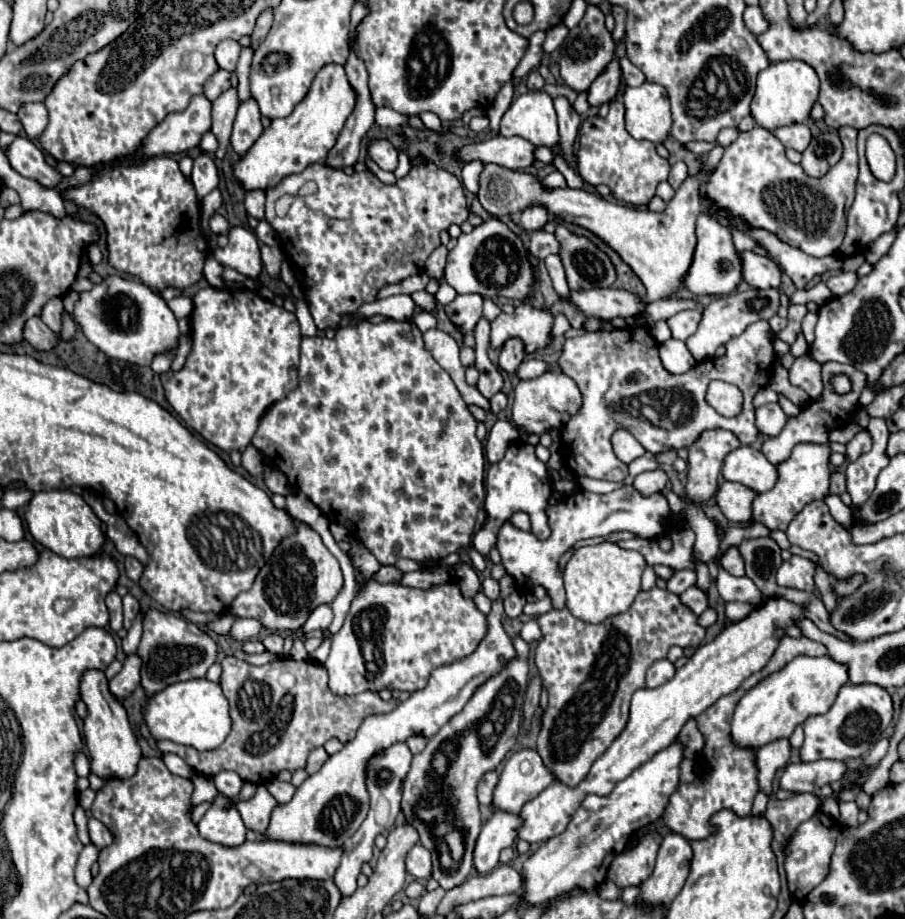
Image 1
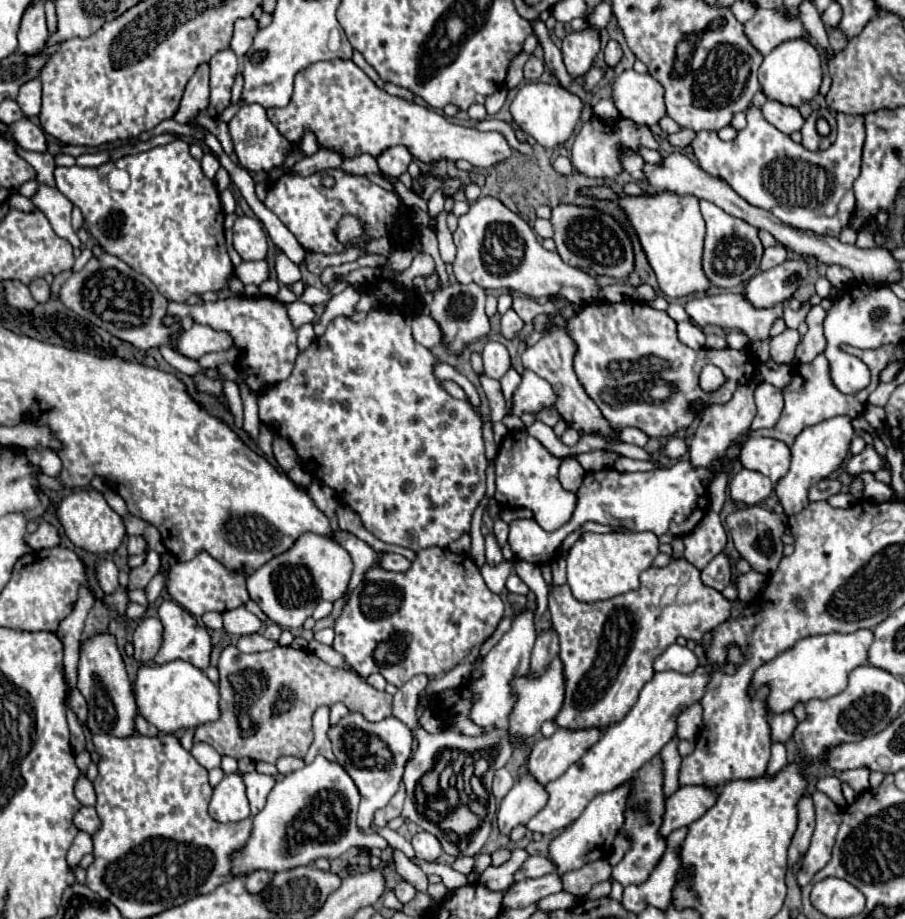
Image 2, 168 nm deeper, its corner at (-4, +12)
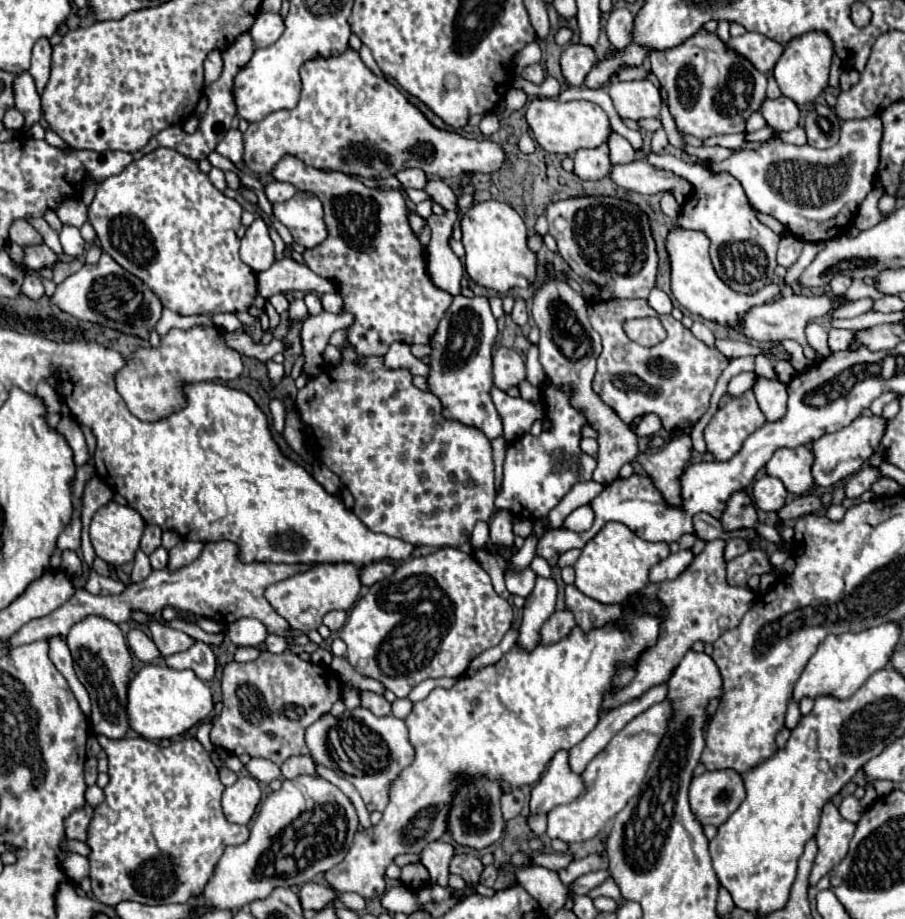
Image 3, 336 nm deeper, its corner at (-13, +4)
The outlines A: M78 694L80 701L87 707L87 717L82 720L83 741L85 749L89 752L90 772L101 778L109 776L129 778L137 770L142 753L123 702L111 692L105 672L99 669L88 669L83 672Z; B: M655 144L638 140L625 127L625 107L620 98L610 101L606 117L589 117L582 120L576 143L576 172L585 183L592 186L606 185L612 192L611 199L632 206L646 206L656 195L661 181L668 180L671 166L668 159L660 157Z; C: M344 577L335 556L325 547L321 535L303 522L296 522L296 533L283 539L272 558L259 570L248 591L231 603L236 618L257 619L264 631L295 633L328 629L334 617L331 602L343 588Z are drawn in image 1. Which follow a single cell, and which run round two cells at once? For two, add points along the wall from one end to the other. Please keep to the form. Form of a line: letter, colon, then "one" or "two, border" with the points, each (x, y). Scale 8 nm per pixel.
A: one
B: one
C: two, border (329, 604), (324, 603), (317, 606), (307, 617), (301, 630)

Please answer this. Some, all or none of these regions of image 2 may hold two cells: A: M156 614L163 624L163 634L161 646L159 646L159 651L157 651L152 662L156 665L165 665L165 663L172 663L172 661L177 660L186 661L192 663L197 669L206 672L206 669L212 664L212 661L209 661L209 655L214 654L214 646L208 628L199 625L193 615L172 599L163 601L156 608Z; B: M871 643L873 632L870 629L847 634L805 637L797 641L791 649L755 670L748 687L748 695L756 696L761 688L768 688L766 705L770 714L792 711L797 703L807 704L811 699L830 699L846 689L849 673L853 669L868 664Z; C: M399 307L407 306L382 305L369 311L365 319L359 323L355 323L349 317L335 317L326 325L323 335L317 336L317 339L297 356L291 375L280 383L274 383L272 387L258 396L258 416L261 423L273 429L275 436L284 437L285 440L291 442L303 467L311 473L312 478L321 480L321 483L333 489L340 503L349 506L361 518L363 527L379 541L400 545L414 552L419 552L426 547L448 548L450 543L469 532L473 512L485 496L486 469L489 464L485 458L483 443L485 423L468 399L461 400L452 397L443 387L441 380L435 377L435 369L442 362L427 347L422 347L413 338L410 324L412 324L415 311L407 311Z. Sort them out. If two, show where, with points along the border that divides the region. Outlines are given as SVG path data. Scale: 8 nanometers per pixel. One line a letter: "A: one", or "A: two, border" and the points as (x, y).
A: one
B: one
C: one

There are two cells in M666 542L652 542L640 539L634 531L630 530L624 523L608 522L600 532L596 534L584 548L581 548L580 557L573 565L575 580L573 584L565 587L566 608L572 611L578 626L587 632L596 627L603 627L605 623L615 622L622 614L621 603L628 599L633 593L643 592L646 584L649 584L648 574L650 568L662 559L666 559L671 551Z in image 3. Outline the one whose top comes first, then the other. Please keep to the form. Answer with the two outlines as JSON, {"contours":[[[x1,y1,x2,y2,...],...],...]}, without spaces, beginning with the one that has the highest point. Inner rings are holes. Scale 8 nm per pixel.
{"contours":[[[608,522,581,548,580,557,573,565,573,585,599,603,620,605,633,593,643,592,643,588,649,584,650,568,670,555,668,545,666,542,640,539,624,523]],[[567,584,565,587,566,608,572,611,578,626,587,632,605,623,615,622,622,614,619,604,599,603,596,599,584,595,576,585]]]}

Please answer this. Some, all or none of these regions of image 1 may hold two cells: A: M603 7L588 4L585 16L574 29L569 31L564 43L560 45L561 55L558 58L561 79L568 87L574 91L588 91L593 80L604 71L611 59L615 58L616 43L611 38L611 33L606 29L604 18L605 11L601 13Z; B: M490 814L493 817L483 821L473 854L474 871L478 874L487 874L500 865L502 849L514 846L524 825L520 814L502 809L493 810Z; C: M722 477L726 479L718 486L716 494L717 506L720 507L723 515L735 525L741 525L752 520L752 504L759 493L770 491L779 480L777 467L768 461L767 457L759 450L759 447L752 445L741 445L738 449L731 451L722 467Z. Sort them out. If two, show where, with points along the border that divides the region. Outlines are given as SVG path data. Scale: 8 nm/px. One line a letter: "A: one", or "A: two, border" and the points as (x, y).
A: one
B: one
C: two, border (726, 481), (740, 482), (757, 493)

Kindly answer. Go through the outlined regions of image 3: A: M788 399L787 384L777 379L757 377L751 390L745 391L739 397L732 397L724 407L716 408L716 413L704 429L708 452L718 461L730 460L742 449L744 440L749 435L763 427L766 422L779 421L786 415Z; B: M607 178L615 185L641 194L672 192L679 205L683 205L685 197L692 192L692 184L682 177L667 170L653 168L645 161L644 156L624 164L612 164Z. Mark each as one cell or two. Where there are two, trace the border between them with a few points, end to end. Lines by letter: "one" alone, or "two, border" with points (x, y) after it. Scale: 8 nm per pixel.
A: two, border (751, 389), (757, 406), (767, 421)
B: one

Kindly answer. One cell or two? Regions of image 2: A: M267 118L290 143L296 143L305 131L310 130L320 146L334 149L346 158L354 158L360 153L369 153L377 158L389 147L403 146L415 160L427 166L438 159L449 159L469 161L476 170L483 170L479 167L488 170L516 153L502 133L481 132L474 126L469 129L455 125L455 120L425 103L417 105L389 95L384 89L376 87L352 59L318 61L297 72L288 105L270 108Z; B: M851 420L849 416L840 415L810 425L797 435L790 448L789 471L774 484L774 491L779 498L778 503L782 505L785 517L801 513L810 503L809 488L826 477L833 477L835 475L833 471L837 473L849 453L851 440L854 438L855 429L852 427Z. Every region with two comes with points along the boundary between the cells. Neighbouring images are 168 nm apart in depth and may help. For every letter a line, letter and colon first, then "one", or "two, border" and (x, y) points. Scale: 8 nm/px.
A: one
B: one

